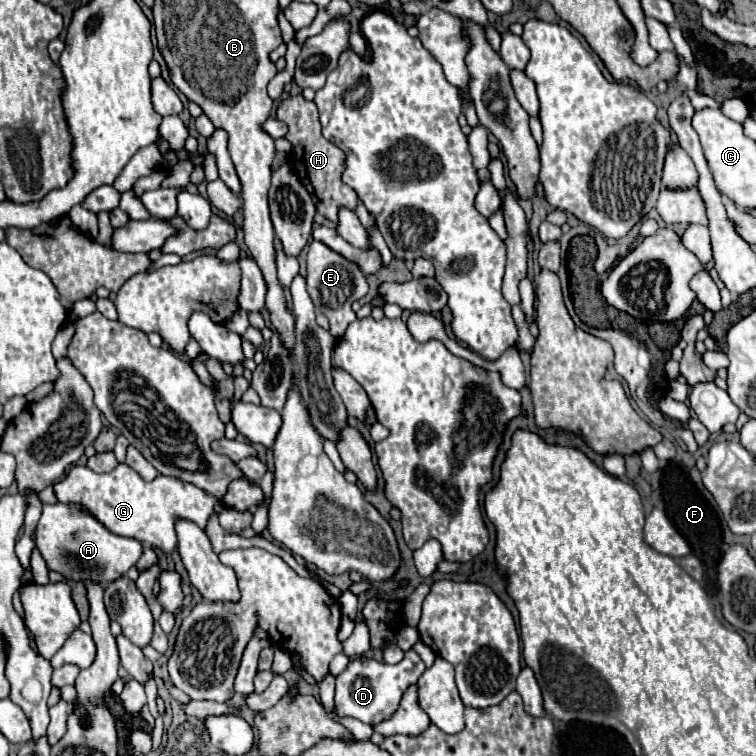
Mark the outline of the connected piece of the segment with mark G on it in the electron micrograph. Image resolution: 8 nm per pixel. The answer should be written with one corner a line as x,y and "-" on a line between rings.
118,464
110,474
98,474
86,466
74,466
64,480
54,484
54,490
60,502
78,502
88,508
110,532
134,538
166,554
174,552
178,544
174,522
178,518
192,520
204,530
208,518
214,514
216,502
194,484
172,476
158,476
156,480
146,482
128,464

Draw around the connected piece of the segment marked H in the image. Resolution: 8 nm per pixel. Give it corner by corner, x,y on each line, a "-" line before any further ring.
302,94
294,96
294,98
290,96
290,98
280,102
280,106
276,110
276,118
288,124
286,138
294,146
294,152
290,156
292,166
296,168
296,172
302,174
302,184
308,188
310,196
314,198
318,212
324,214
328,220
336,222
336,212
338,212
340,206
354,210
358,196
350,186
346,186
342,182
342,174
344,174
344,168
346,168
346,156
336,144
332,144
330,140
326,140
322,136
322,126
320,126
320,120
318,120
316,104
304,100

